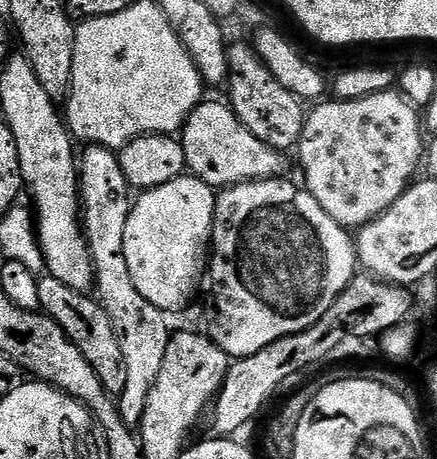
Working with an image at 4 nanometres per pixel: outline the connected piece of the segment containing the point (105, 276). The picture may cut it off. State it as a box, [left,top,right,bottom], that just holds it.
[79,146,171,429]

